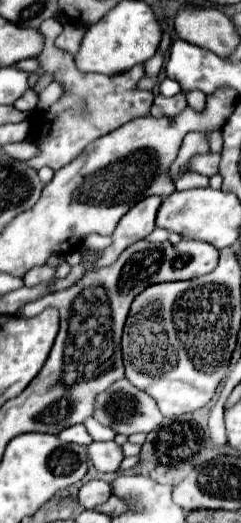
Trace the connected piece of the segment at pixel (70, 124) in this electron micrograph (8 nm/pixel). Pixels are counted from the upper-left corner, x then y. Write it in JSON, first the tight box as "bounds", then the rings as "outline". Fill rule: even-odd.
{"bounds":[27,19,153,171],"outline":[[[47,19],[47,21],[41,23],[39,29],[45,35],[45,49],[37,57],[41,61],[41,69],[31,73],[31,77],[29,77],[31,87],[35,85],[35,81],[43,73],[53,73],[55,81],[61,81],[67,87],[67,93],[49,111],[39,113],[33,119],[37,135],[47,135],[47,137],[39,145],[41,155],[29,159],[27,165],[31,165],[37,171],[45,165],[57,171],[57,169],[65,167],[67,163],[71,163],[91,141],[119,129],[121,125],[125,125],[127,121],[131,121],[135,117],[149,115],[153,93],[137,89],[137,81],[145,75],[143,65],[137,65],[135,69],[131,69],[127,73],[121,73],[121,75],[113,75],[113,77],[97,75],[97,73],[83,73],[75,67],[75,61],[69,53],[59,51],[53,45],[55,37],[63,31],[61,23],[57,19]]]}

